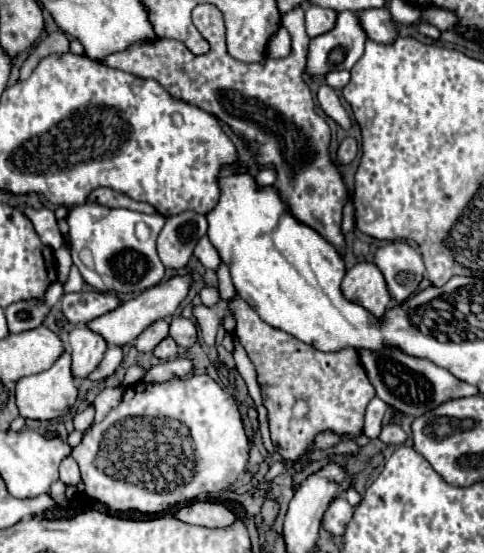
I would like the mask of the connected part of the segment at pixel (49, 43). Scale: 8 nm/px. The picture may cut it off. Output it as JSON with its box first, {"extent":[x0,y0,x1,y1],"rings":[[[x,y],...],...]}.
{"extent":[19,31,69,81],"rings":[[[63,31],[49,33],[43,41],[39,41],[39,43],[31,49],[29,57],[25,59],[25,63],[23,63],[23,67],[21,67],[21,77],[19,77],[19,79],[25,81],[43,57],[47,57],[47,55],[51,55],[51,53],[67,53],[67,51],[69,51],[69,39],[65,37],[65,33],[63,33]]]}

